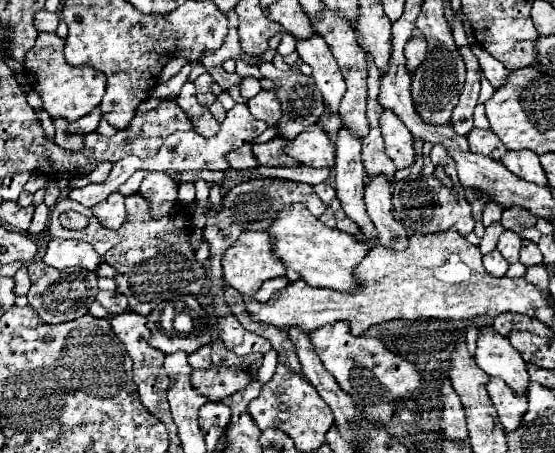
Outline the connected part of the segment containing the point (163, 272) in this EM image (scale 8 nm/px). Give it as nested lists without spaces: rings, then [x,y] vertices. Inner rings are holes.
[[[141,194],[125,196],[127,220],[119,228],[121,242],[105,254],[105,262],[117,270],[115,282],[117,292],[127,296],[129,310],[149,316],[161,302],[193,294],[205,294],[207,272],[203,264],[197,262],[195,250],[189,244],[191,236],[191,214],[185,206],[179,206],[173,216],[153,218],[151,202]],[[131,288],[139,288],[139,292],[131,292]]]

